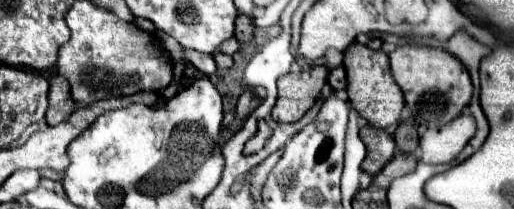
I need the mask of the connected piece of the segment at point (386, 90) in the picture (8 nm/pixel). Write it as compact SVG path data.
M352 43L344 51L344 69L346 69L346 79L348 79L346 91L354 109L374 127L382 127L382 129L394 127L400 121L404 95L392 77L388 55L382 49L374 51L362 43Z

